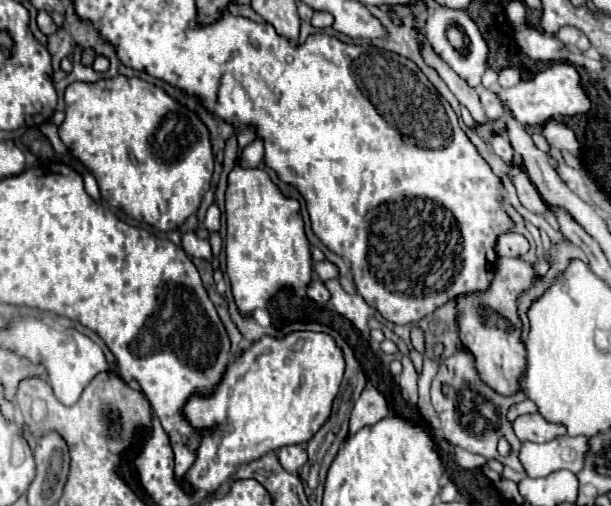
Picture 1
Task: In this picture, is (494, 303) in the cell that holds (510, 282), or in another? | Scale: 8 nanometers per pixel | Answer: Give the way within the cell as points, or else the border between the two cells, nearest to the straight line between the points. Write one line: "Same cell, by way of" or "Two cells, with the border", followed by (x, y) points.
Same cell, by way of (500, 293)

